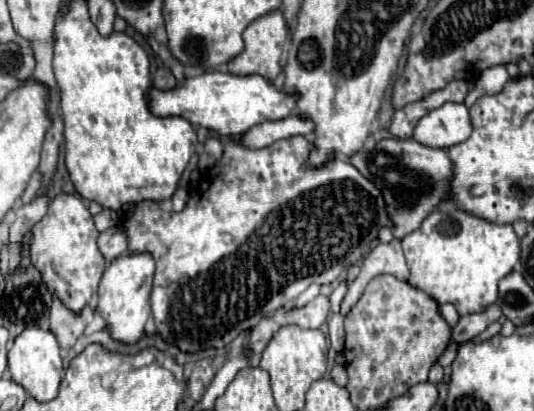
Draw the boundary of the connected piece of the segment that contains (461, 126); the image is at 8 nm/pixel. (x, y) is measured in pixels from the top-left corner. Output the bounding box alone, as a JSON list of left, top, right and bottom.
[413,104,471,148]

